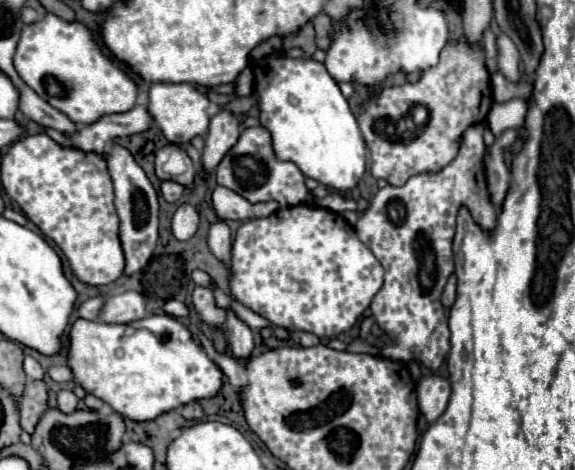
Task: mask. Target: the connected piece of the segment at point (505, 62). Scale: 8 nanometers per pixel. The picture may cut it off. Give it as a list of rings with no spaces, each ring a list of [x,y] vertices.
[[[500,35],[498,37],[498,69],[510,79],[510,81],[518,81],[518,61],[520,61],[520,55],[518,55],[518,49],[516,45],[512,43],[510,37],[506,35]]]

